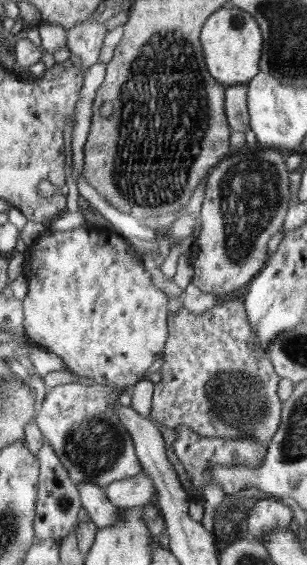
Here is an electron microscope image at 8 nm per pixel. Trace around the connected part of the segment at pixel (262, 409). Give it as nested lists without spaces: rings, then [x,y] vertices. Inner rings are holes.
[[[244,293],[222,297],[214,307],[200,315],[192,315],[180,307],[174,315],[168,315],[168,345],[162,351],[160,381],[154,383],[150,417],[168,429],[186,425],[204,439],[248,439],[270,443],[280,427],[278,423],[282,423],[280,399],[276,395],[278,381],[268,353],[256,347],[256,339],[248,325],[248,313],[244,311]]]

